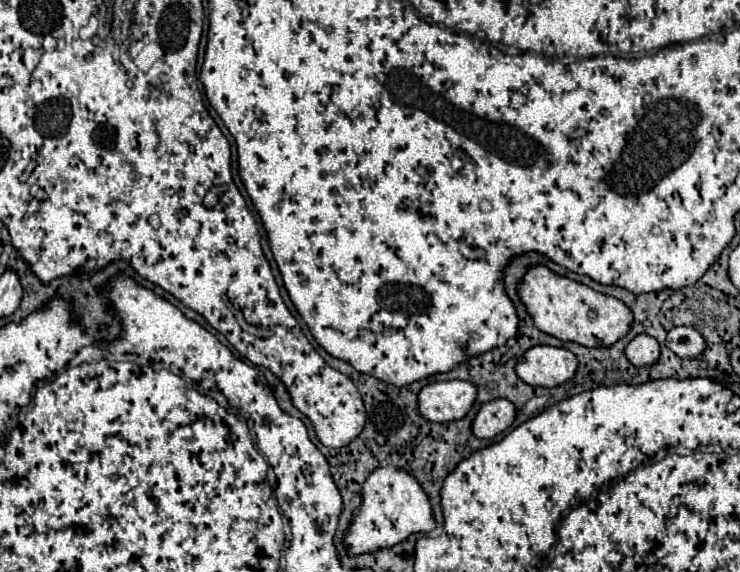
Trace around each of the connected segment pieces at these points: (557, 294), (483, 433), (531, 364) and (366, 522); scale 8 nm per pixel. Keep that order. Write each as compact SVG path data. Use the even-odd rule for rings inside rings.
M542 264L528 266L526 274L516 286L516 292L522 304L526 306L526 312L534 320L536 328L564 342L578 342L588 348L610 346L622 336L626 336L626 332L632 326L632 312L630 308L626 308L626 304L622 304L612 296L594 292L592 288L580 282L574 282L566 276L558 276ZM588 312L594 312L596 318L590 318Z
M506 398L490 400L482 404L482 408L478 410L472 422L472 432L478 438L494 438L514 422L514 416L516 416L516 408L510 400Z
M532 346L516 364L516 374L530 386L560 386L574 376L578 368L576 356L566 348Z
M378 468L378 472L372 472L370 480L366 480L362 498L362 508L358 508L358 516L354 516L354 524L350 524L346 532L350 556L374 552L378 548L390 548L414 532L432 532L436 528L430 500L426 492L422 492L422 486L408 472L398 472L396 468Z

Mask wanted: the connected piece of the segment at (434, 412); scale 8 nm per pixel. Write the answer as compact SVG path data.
M466 380L430 382L418 392L418 408L430 422L450 422L464 418L474 398L476 388Z

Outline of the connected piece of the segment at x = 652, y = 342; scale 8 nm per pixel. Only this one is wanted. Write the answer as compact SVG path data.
M638 334L624 350L626 358L634 364L634 366L646 366L646 364L654 364L654 360L658 360L660 356L660 346L656 342L656 338L648 336L648 334Z

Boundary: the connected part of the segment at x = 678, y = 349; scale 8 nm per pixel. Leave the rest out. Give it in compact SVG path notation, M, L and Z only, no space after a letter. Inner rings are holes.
M676 326L668 332L668 338L666 338L666 346L678 354L680 358L698 358L704 348L706 348L706 342L702 340L700 332L692 326Z

